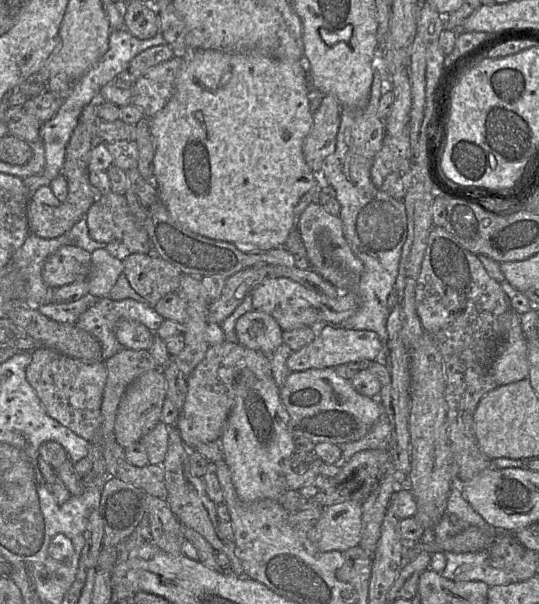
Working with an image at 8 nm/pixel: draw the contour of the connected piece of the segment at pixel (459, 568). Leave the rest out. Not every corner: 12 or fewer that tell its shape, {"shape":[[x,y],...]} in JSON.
{"shape":[[488,548],[443,552],[441,575],[454,582],[479,581],[489,588],[516,583],[489,564]]}

